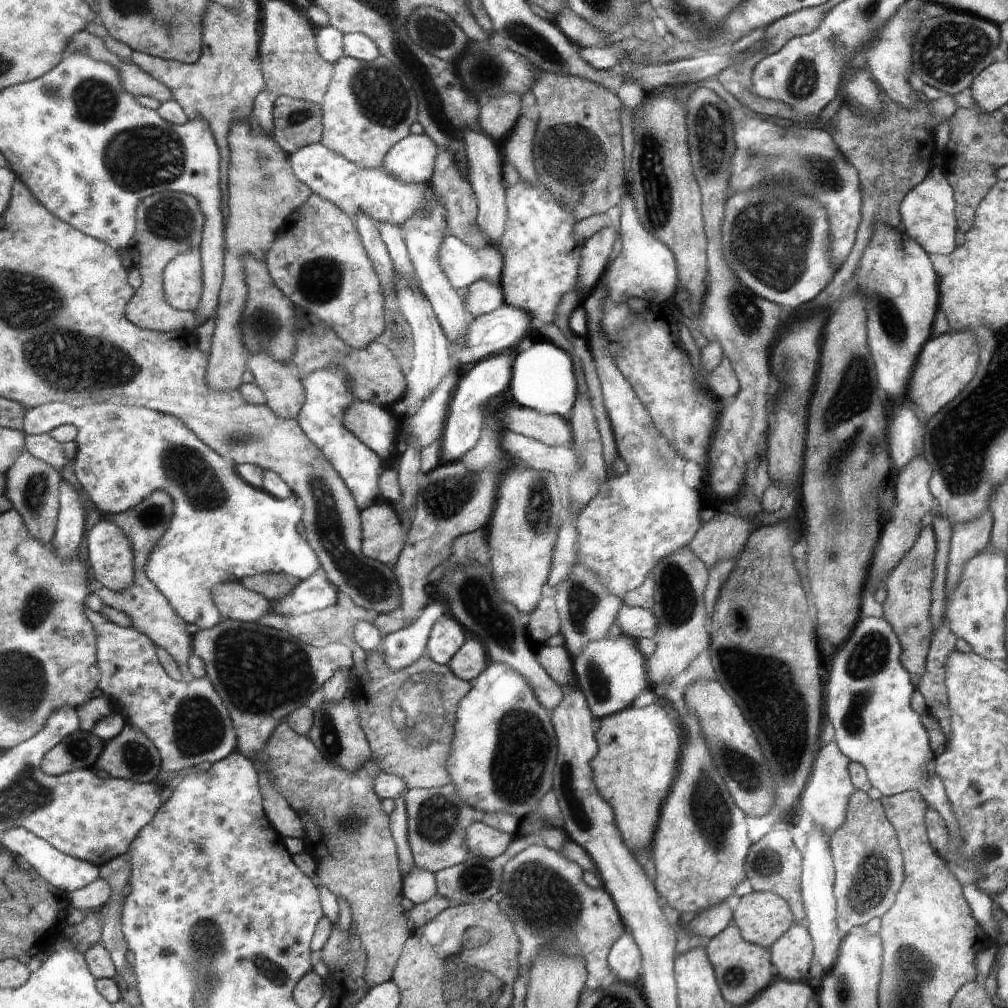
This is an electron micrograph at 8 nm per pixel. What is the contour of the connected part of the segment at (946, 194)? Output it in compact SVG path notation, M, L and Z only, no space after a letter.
M936 153L932 170L928 176L914 186L900 204L901 228L910 238L916 240L926 253L947 256L956 248L957 219L955 216L955 199L953 190L944 176L946 157L943 153Z

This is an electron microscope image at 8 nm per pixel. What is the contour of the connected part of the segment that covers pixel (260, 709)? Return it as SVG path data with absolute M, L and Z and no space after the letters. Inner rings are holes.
M222 619L218 626L210 630L200 630L194 635L194 654L205 663L207 678L213 683L222 702L228 708L237 728L237 752L250 754L253 761L264 744L277 729L281 718L293 714L300 706L305 706L308 696L330 681L338 670L344 670L350 678L353 666L352 647L344 643L328 643L316 647L306 644L283 631L262 626L257 622L236 622Z

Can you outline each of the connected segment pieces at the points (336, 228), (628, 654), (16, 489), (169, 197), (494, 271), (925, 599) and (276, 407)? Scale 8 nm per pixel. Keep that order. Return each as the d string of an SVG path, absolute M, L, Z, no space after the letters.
M313 194L301 208L290 214L285 225L278 230L270 250L266 254L266 267L277 287L284 292L298 309L322 320L336 332L340 338L354 350L364 350L372 344L385 330L384 322L384 291L378 282L377 272L366 254L357 231L354 219L340 207L320 196Z
M622 633L616 638L606 634L606 638L588 642L580 650L580 654L571 658L575 672L574 678L582 689L593 718L602 720L630 708L638 694L648 684L646 670L644 670L644 656L638 650L637 639L628 634Z
M24 448L2 481L2 493L10 498L13 509L25 520L30 534L42 544L48 544L54 539L59 516L58 486L62 480L61 474L54 472L52 466L37 460Z
M163 191L159 194L151 195L145 201L142 201L141 204L142 210L137 210L136 233L129 243L127 251L132 256L133 267L138 268L142 281L140 288L137 289L133 299L129 302L125 315L128 316L130 323L133 323L134 326L148 329L149 331L169 331L173 333L181 331L191 333L196 329L194 313L192 311L178 311L176 308L172 308L164 300L162 281L166 266L174 258L178 258L180 254L186 254L188 250L200 248L206 226L205 212L202 211L201 203L193 195L180 193L179 191Z
M449 234L442 242L440 264L452 288L467 288L476 280L486 280L498 286L504 268L504 258L496 246L472 248Z
M925 521L920 526L920 534L916 542L896 564L896 568L886 576L884 587L888 592L886 600L882 602L884 614L882 618L892 626L900 644L902 667L910 674L913 688L918 689L920 678L924 674L924 664L930 647L930 604L931 587L934 579L934 562L937 552L933 526Z
M258 352L254 356L249 356L248 370L254 377L254 384L266 396L264 406L268 406L280 418L297 420L301 413L301 407L305 405L305 390L300 382L301 377L294 376L286 362L278 362L266 352Z

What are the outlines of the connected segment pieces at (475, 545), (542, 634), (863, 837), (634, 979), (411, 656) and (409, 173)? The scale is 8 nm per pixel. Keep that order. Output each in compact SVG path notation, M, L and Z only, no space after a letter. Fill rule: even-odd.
M478 528L472 534L458 536L458 540L452 544L452 556L450 560L458 564L468 564L470 560L486 566L490 563L490 550L488 545L488 529Z
M542 598L541 604L528 616L530 637L536 644L544 646L548 639L561 632L560 612L553 598Z
M858 788L848 798L846 820L832 834L829 846L835 871L837 933L843 938L852 928L866 925L875 917L881 919L892 908L904 882L903 858L896 830L888 822L881 802L872 800Z
M626 930L622 938L618 938L614 954L610 954L610 966L614 966L615 978L637 985L640 978L640 950L634 942L632 934Z
M438 596L422 610L416 622L412 622L406 629L386 634L382 645L374 651L366 651L366 654L378 652L384 656L384 662L392 666L392 670L402 670L414 664L427 652L427 642L434 622L446 613L449 613L448 602Z
M410 134L402 138L385 158L382 168L398 182L421 184L431 181L438 148L424 134Z

